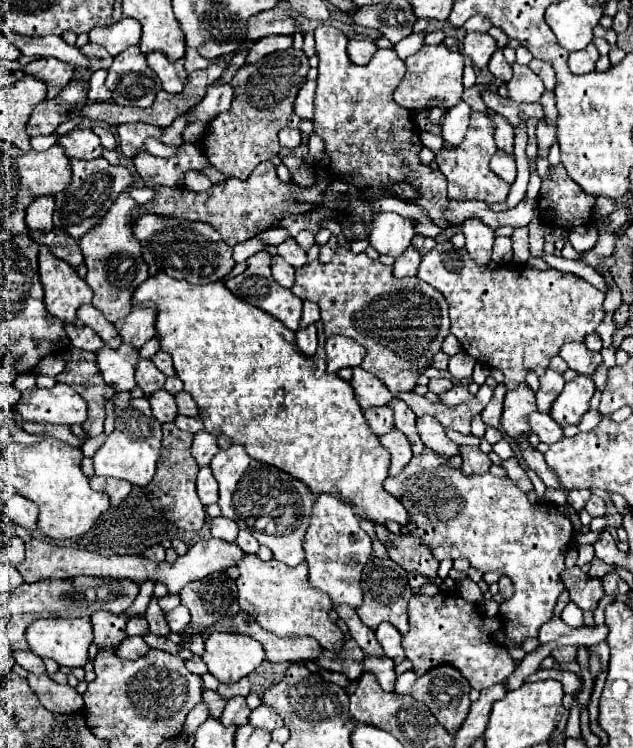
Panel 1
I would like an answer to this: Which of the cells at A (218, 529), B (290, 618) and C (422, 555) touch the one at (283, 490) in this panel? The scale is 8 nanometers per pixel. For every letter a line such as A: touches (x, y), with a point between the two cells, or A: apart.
A: touches (232, 519)
B: touches (278, 560)
C: apart

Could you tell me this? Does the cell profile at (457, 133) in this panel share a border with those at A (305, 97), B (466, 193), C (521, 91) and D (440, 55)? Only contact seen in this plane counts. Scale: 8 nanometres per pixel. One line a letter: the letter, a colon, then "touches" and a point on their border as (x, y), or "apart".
A: apart
B: touches (467, 128)
C: apart
D: touches (454, 106)

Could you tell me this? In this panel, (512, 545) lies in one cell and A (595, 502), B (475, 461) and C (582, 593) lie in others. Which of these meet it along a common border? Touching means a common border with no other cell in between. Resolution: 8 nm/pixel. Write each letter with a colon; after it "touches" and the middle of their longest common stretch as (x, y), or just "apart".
A: apart
B: touches (472, 474)
C: touches (562, 580)

